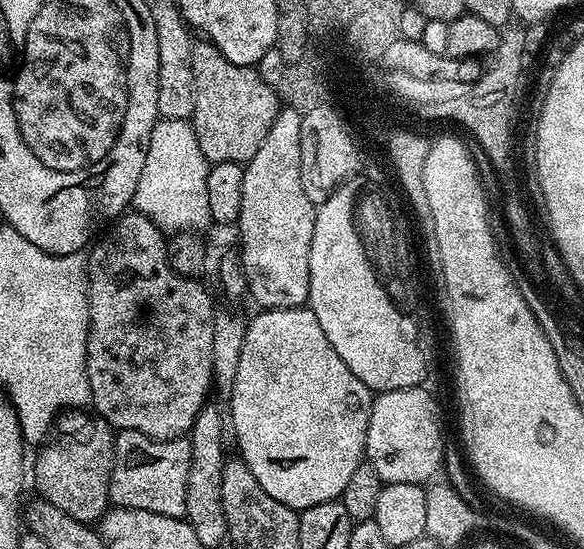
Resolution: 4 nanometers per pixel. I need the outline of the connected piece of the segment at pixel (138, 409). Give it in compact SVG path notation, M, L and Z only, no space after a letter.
M128 211L112 227L108 234L105 232L91 246L92 254L86 257L86 367L92 392L91 404L96 405L95 412L103 417L113 430L133 429L142 435L153 437L155 441L173 441L191 430L198 411L206 403L209 398L207 395L210 395L214 385L211 361L215 331L212 297L199 285L199 280L183 277L172 269L172 258L168 256L168 241L151 219L137 211Z

